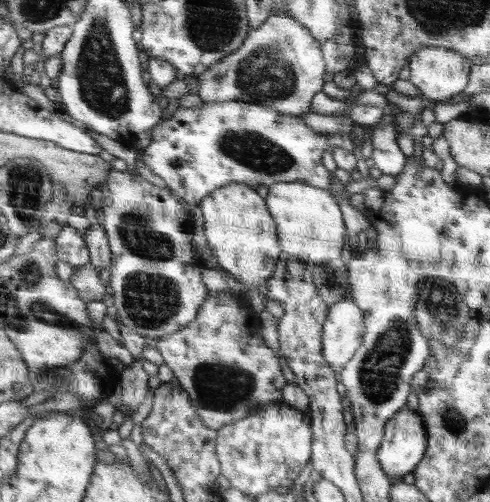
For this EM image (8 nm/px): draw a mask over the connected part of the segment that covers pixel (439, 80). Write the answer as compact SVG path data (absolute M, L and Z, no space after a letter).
M428 46L412 54L409 61L411 71L409 80L421 91L424 98L442 102L463 93L472 65L473 63L468 57L455 51L443 47Z

